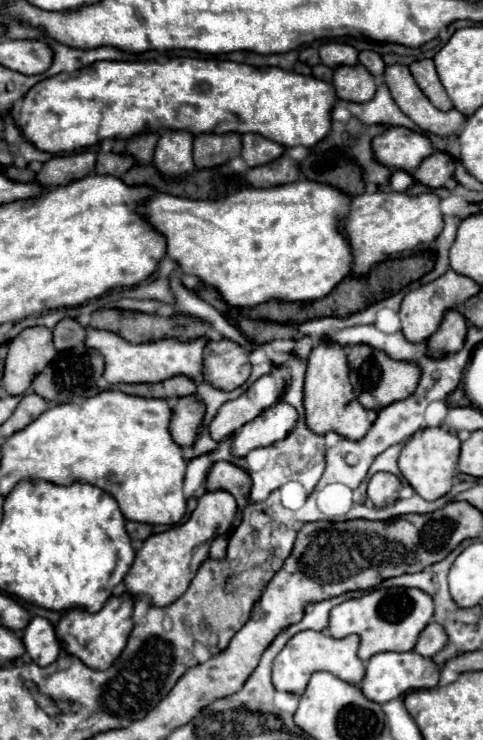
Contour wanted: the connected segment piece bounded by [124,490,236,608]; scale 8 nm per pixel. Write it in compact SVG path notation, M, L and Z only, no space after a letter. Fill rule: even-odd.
M216 490L200 496L196 510L184 524L160 534L152 534L144 542L144 546L136 552L136 560L124 578L124 590L134 600L148 596L152 600L152 606L158 608L176 602L188 590L198 566L208 558L208 548L212 540L220 532L230 530L234 516L236 516L236 500L232 498L230 492Z

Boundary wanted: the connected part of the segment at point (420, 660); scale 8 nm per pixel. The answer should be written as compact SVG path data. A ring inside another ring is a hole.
M410 650L410 652L380 652L368 660L366 676L362 680L362 692L364 692L364 696L368 696L368 700L384 704L384 702L404 696L410 690L436 688L438 680L440 680L440 670L432 658L424 658L414 650Z

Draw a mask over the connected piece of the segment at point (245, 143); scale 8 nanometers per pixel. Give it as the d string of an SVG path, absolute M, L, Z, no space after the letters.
M244 134L242 136L242 158L248 164L248 168L264 166L276 158L280 158L284 152L284 146L266 140L260 134Z

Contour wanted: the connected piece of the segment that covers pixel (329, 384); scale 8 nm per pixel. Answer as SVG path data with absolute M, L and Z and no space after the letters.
M330 340L320 342L308 358L308 370L304 380L304 420L306 426L318 436L336 432L348 440L362 440L372 426L368 410L358 404L352 392L344 348Z

